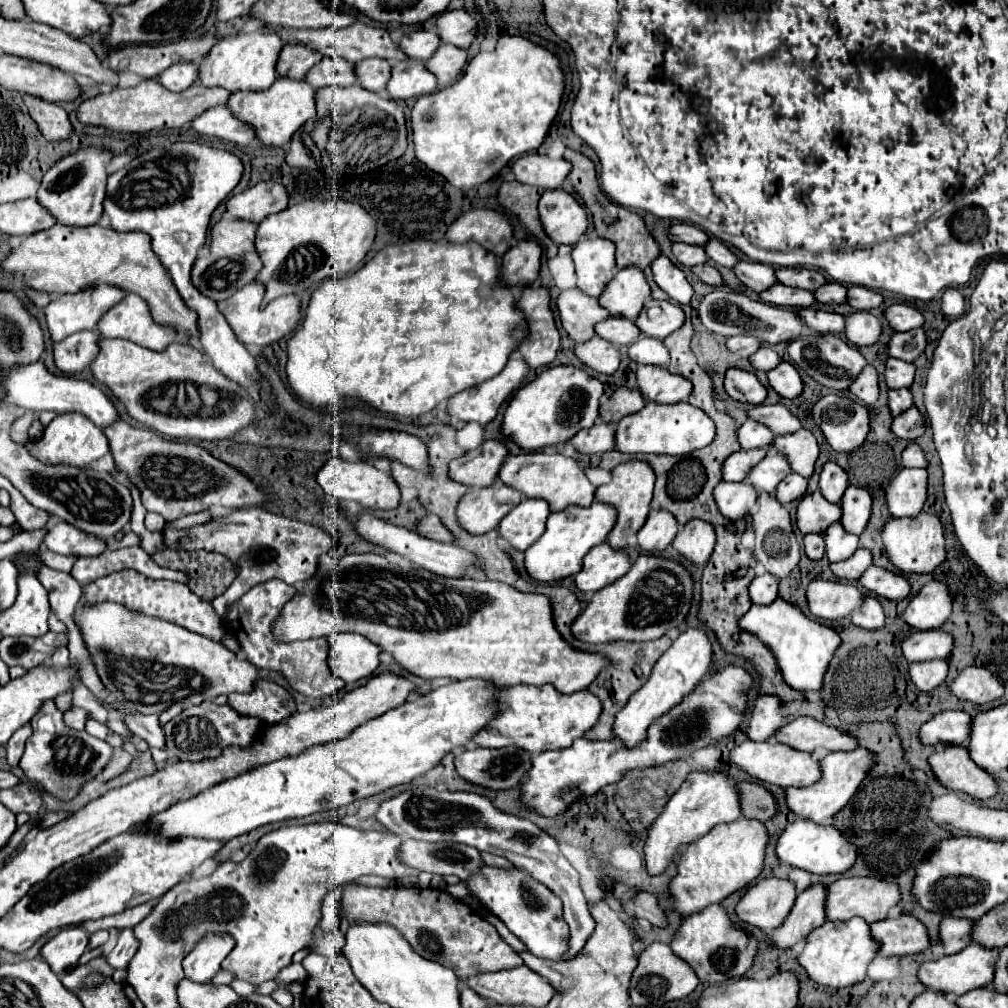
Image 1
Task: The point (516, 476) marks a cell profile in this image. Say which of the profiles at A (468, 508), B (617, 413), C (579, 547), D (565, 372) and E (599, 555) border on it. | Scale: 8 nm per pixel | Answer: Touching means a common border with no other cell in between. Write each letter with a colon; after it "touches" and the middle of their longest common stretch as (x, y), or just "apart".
A: touches (511, 488)
B: apart
C: touches (573, 505)
D: touches (536, 450)
E: apart

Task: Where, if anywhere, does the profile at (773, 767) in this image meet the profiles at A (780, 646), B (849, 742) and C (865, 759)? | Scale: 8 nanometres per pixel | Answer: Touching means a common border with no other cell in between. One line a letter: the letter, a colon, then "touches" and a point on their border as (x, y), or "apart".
A: apart
B: touches (795, 749)
C: touches (811, 783)

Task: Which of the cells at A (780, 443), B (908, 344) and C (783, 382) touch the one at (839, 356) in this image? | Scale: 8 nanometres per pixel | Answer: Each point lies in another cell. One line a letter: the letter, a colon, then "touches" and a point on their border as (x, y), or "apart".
A: apart
B: apart
C: touches (795, 366)

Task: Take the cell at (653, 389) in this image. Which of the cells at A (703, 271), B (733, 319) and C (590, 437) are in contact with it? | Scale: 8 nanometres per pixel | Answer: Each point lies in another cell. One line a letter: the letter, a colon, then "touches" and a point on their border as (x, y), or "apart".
A: apart
B: apart
C: apart

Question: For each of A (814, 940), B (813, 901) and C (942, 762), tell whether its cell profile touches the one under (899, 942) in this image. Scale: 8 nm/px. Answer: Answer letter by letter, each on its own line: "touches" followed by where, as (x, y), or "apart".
A: touches (873, 940)
B: apart
C: apart

